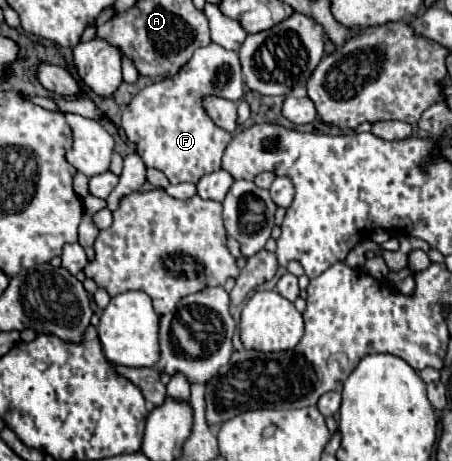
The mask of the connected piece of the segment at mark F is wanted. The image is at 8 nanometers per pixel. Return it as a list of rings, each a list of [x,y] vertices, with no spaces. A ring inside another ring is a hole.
[[[209,43],[207,47],[197,49],[191,61],[185,67],[181,67],[177,75],[141,89],[123,111],[123,129],[129,141],[137,145],[137,153],[141,155],[145,167],[163,171],[171,183],[183,183],[183,181],[197,183],[205,173],[221,169],[223,151],[233,139],[229,131],[217,127],[213,121],[209,121],[209,117],[205,117],[205,109],[201,109],[201,93],[213,93],[217,97],[227,97],[233,101],[237,101],[243,95],[241,65],[239,65],[239,55],[235,51],[227,51],[217,43]]]

